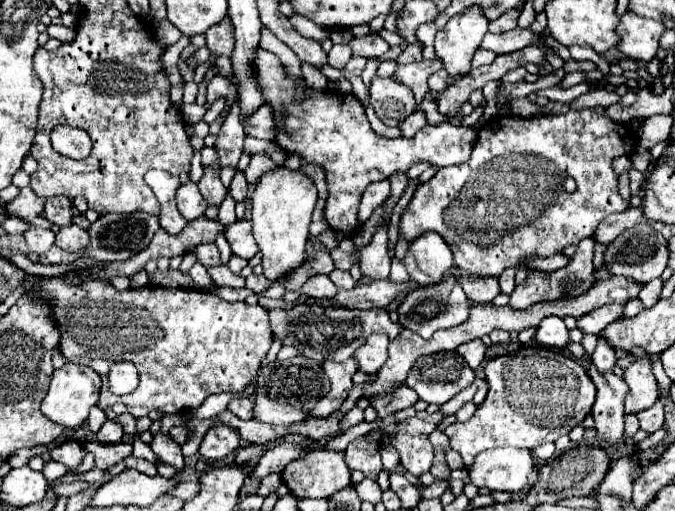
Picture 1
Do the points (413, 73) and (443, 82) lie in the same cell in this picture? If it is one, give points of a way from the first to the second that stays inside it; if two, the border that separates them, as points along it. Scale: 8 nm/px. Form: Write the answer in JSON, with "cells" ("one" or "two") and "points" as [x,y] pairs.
{"cells":"two","points":[[430,91],[428,85],[429,78],[435,72],[438,72],[441,68],[444,68]]}

